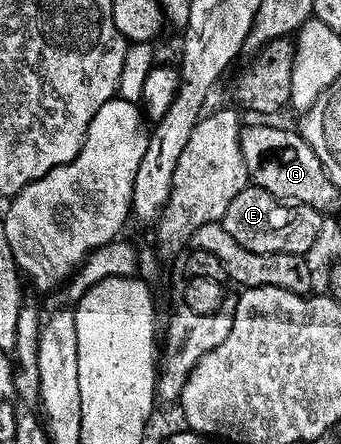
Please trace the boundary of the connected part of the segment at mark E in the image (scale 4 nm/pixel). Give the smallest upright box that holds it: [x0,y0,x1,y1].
[222,185,325,256]

